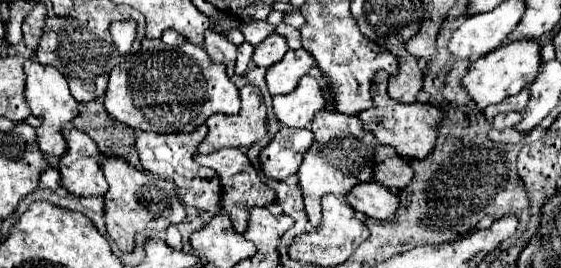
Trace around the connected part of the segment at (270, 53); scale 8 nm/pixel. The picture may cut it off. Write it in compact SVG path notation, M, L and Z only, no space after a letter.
M269 35L267 39L263 39L257 47L255 47L255 53L253 53L253 63L257 67L271 67L273 63L281 61L283 55L287 51L287 41L279 35Z

